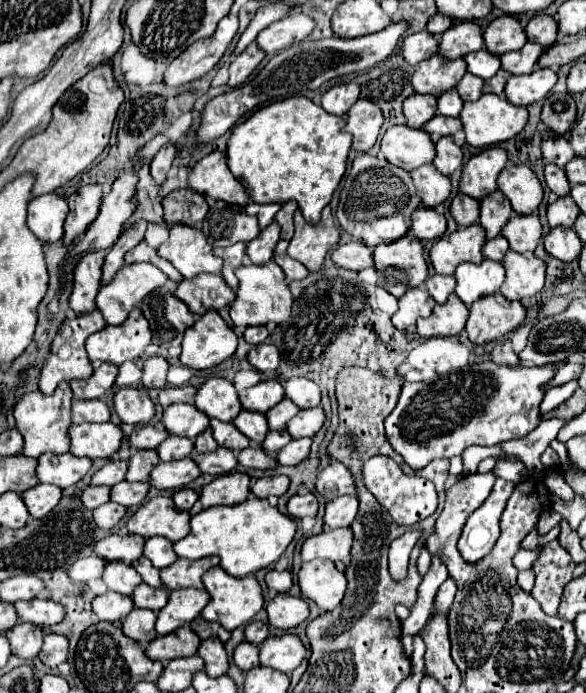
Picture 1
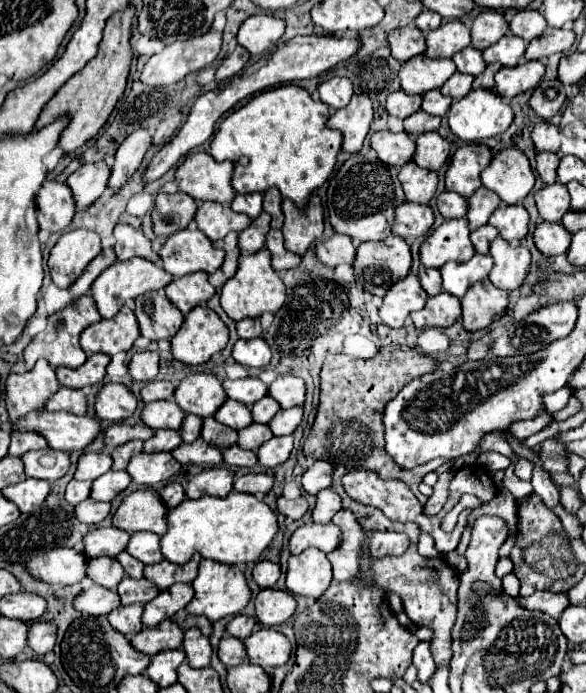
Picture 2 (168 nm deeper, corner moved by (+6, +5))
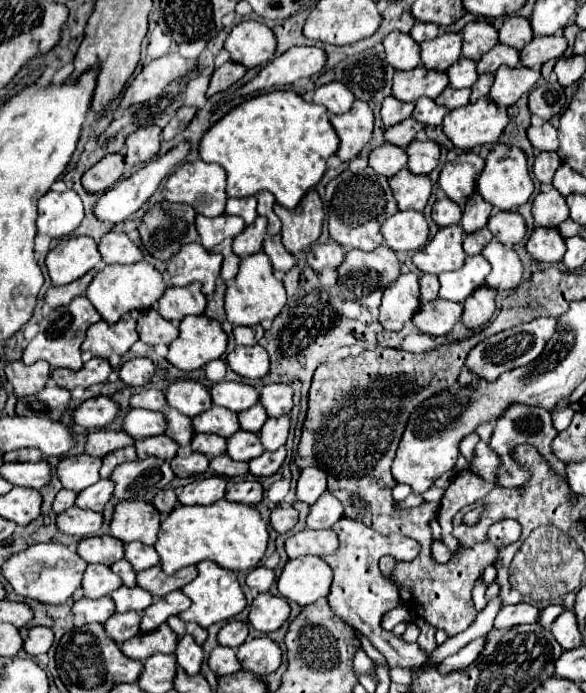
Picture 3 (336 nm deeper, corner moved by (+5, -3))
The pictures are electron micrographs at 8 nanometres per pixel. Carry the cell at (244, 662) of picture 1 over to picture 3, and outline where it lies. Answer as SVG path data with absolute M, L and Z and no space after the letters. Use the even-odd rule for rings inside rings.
M217 645L213 651L211 651L211 657L209 657L209 667L213 669L213 673L217 675L231 675L231 673L237 673L241 669L241 663L237 661L237 655L231 647L223 647L223 645Z

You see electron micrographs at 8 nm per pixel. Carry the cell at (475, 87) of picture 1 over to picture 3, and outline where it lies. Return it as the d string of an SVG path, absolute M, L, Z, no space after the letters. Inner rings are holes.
M447 87L437 99L435 103L437 105L445 105L449 111L451 109L457 109L457 107L463 107L469 103L469 95L471 95L471 89L451 89Z

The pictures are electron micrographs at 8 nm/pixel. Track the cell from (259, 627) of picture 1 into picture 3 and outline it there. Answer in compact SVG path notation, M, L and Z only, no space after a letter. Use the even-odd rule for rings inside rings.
M229 621L227 625L221 627L217 639L219 639L221 645L231 647L231 649L237 649L237 647L241 647L245 643L247 635L249 635L247 623L243 623L243 621Z

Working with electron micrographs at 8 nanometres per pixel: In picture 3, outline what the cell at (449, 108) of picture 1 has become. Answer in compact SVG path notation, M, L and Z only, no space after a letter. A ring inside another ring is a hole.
M421 97L417 103L415 103L415 111L413 111L413 117L425 125L441 125L443 123L443 117L447 115L449 111L441 105L437 105L433 99L429 97Z

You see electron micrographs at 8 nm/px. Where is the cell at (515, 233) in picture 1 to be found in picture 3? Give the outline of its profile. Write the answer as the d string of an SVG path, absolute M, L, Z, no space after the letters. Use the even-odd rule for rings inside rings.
M497 211L497 213L493 213L489 217L487 227L493 233L493 237L507 247L523 241L523 237L525 237L525 221L517 211Z

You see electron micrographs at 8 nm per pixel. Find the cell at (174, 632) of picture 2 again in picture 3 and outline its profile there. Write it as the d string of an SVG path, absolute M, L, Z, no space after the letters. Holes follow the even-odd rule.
M167 623L159 625L157 631L153 633L139 633L133 639L125 641L121 645L121 651L137 661L145 661L147 657L155 655L155 653L175 653L177 647L177 635L171 631L171 627Z

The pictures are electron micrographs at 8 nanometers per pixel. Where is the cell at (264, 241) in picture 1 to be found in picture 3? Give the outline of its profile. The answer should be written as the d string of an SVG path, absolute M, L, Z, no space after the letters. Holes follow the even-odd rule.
M257 217L253 225L249 225L241 235L233 239L233 251L239 257L253 255L263 249L263 239L265 239L265 229L267 229L267 219Z

